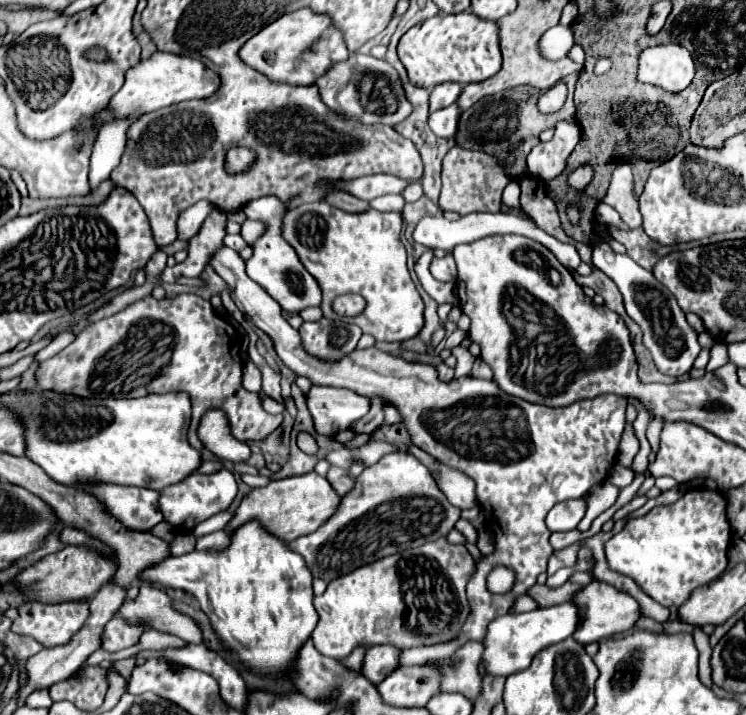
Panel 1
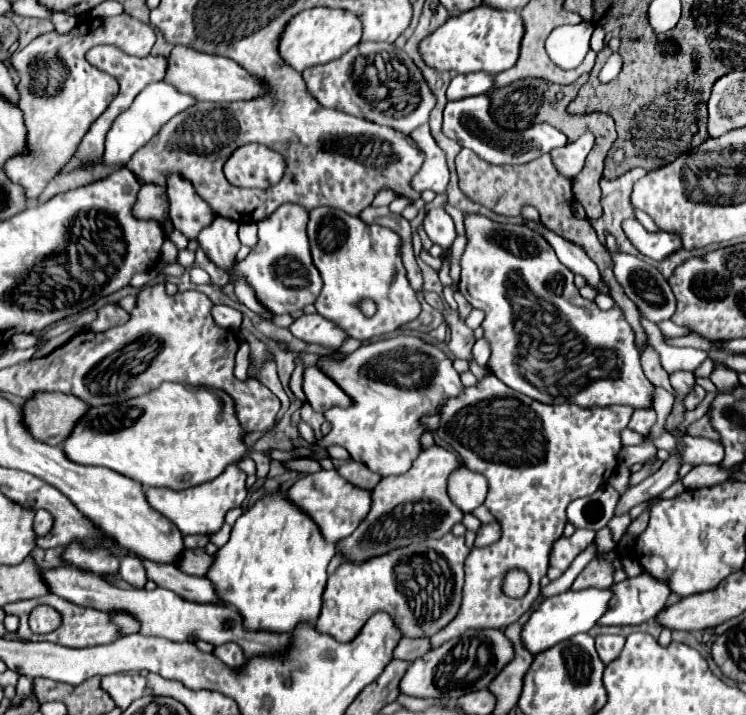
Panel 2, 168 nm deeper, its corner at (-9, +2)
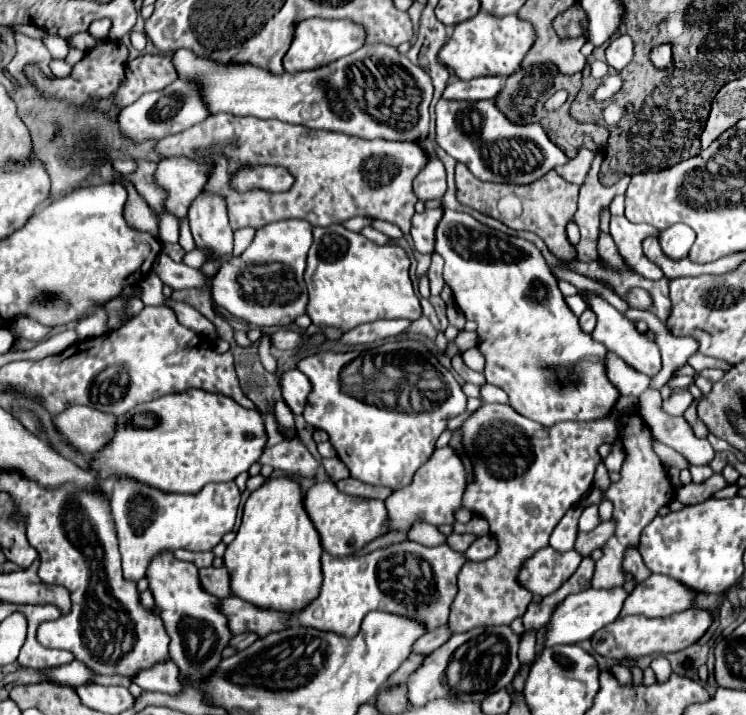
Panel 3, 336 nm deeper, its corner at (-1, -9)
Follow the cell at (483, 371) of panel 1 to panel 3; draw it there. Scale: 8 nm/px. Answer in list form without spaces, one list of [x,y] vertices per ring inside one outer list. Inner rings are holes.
[[[461,330],[454,339],[454,342],[463,353],[478,344],[478,336],[475,331]]]

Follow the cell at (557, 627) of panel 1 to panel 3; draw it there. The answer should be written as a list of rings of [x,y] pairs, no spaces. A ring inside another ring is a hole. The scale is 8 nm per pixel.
[[[622,587],[608,589],[608,591],[598,591],[598,589],[586,589],[580,593],[568,595],[564,601],[556,605],[552,611],[550,621],[546,623],[546,635],[544,635],[544,647],[554,647],[562,643],[580,643],[586,639],[592,639],[592,635],[606,627],[608,623],[616,621],[620,615],[620,609],[624,605],[624,599],[628,593]]]

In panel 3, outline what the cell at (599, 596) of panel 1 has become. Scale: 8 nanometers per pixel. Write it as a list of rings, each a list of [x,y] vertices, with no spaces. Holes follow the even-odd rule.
[[[650,575],[646,581],[638,583],[628,595],[620,617],[644,615],[644,617],[668,617],[672,613],[692,607],[696,595],[688,595],[680,583],[668,579],[666,575]]]

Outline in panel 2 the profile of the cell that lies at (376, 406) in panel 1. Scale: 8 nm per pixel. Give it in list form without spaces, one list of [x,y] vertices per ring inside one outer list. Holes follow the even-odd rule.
[[[400,334],[394,338],[368,342],[340,360],[334,360],[332,354],[324,354],[318,358],[318,366],[350,396],[352,406],[348,408],[336,406],[324,412],[326,420],[332,424],[332,432],[319,439],[315,445],[322,448],[340,445],[350,452],[352,460],[366,464],[372,472],[380,476],[408,472],[416,456],[422,452],[420,438],[428,430],[428,426],[424,426],[420,418],[438,414],[438,408],[448,398],[454,398],[460,392],[464,392],[464,384],[460,380],[460,374],[454,370],[452,360],[442,350],[422,342],[416,336]],[[402,352],[426,354],[434,360],[436,374],[426,386],[402,388],[390,380],[382,380],[390,376],[384,372],[396,372],[396,366],[402,364]],[[382,362],[390,362],[390,364],[382,364]]]

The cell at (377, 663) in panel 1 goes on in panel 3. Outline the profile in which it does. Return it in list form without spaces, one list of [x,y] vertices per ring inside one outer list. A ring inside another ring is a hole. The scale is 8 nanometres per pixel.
[[[438,627],[436,631],[430,631],[426,635],[422,635],[414,645],[412,645],[412,653],[420,653],[420,655],[430,655],[434,649],[438,649],[440,645],[444,645],[448,641],[448,627]]]

